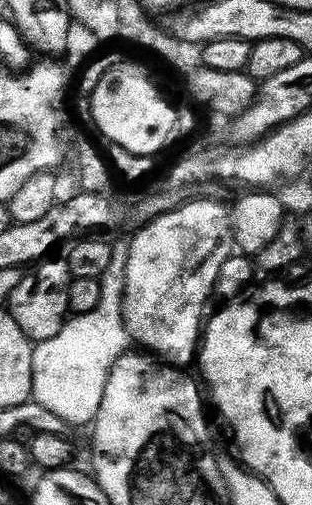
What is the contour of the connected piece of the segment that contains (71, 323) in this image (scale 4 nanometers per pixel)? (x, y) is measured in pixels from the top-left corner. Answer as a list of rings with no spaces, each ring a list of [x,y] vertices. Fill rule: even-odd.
[[[97,307],[67,318],[61,331],[43,342],[45,353],[52,354],[52,363],[48,359],[39,360],[34,401],[71,426],[89,426],[98,415],[106,374],[129,346],[127,343],[130,343],[129,330],[119,312]]]

